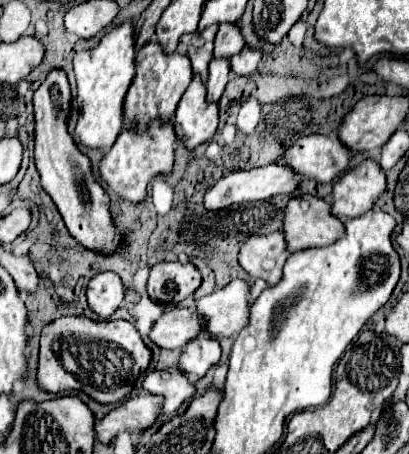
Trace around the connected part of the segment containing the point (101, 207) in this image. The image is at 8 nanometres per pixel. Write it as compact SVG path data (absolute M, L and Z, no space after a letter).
M53 70L33 96L35 104L35 166L41 176L41 188L53 198L69 234L87 250L103 256L121 252L123 234L113 224L109 212L109 196L91 172L91 160L77 148L67 132L71 90L65 72Z

